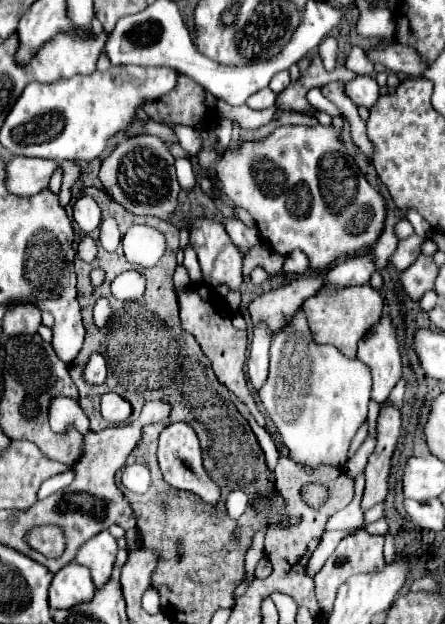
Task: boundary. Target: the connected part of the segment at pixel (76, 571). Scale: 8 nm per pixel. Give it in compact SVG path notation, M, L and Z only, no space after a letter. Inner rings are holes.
M70 562L62 570L58 570L52 578L48 590L50 608L72 608L74 604L90 600L94 594L94 584L86 566Z

